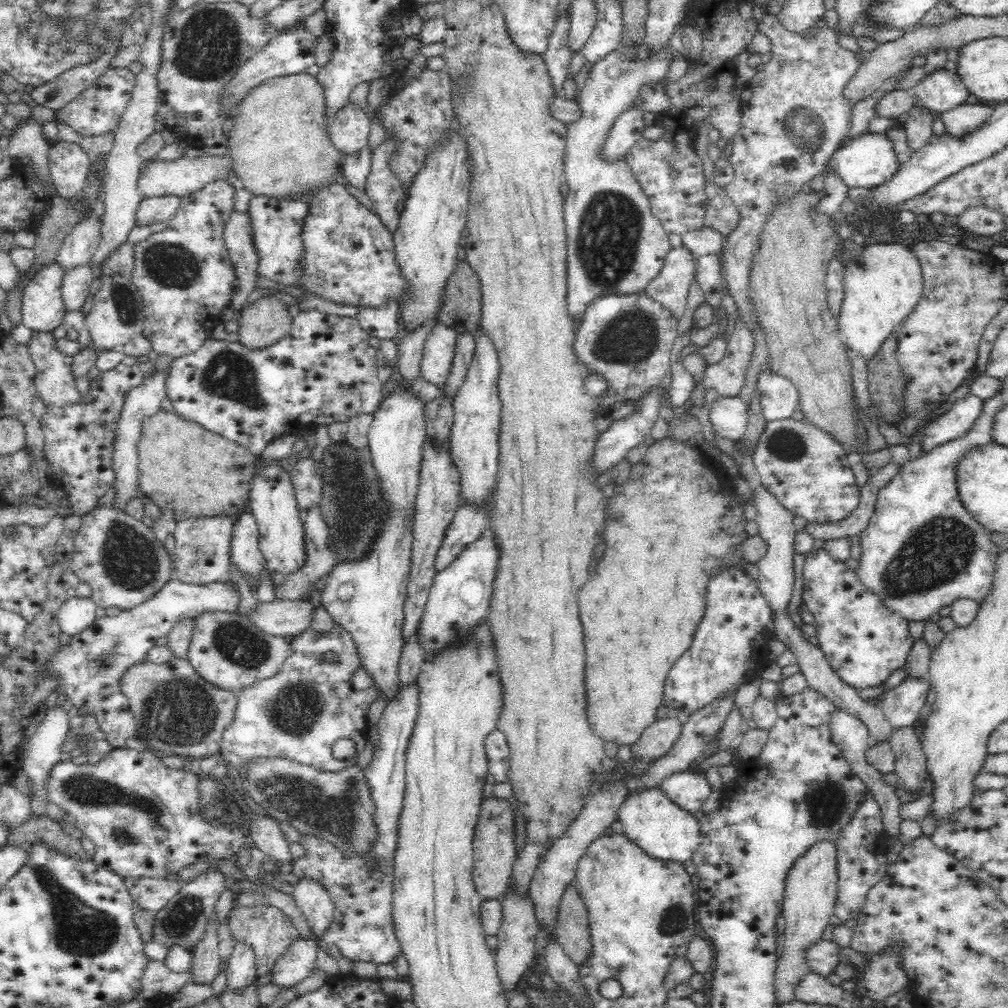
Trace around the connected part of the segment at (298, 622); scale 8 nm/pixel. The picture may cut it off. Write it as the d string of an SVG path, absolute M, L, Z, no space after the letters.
M305 598L294 601L277 599L258 603L252 612L242 616L265 634L289 639L310 627L312 612L312 604Z

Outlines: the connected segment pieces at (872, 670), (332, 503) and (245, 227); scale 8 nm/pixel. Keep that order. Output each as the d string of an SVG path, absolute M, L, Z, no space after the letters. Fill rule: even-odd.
M821 548L813 549L805 554L803 574L803 604L807 606L816 620L815 628L819 647L834 672L846 682L846 685L856 690L880 686L895 670L904 668L915 641L908 630L909 622L902 619L900 614L891 612L876 596L867 592L858 581L854 570L847 568L844 561L832 559Z
M346 439L333 441L333 443L324 451L322 466L322 496L320 496L320 514L324 519L324 524L328 527L328 545L329 550L337 555L337 564L348 564L348 562L360 562L366 555L372 552L371 546L373 540L379 537L383 529L383 522L389 517L387 514L391 511L391 504L383 496L383 486L379 481L372 457L369 443L366 442L364 448L354 448L347 443ZM352 510L360 510L360 518L352 518Z
M234 212L226 222L223 237L237 278L229 307L237 312L246 304L259 278L259 254L248 212Z

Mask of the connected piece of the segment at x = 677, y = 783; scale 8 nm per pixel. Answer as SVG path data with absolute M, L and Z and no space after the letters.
M689 770L668 774L660 787L672 802L691 813L700 810L712 792L705 772L695 774Z

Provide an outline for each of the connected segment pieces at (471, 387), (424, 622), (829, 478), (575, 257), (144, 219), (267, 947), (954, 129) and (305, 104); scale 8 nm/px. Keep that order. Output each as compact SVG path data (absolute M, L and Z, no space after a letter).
M481 323L471 331L476 349L464 382L454 395L453 425L449 436L449 447L455 465L461 476L461 500L473 500L484 504L497 481L500 452L500 425L502 403L499 399L498 379L500 376L500 357L492 337L481 330Z
M491 529L483 530L480 538L465 545L464 551L445 570L438 571L430 588L429 598L420 620L420 636L425 658L446 644L464 638L472 626L480 623L489 613L493 586L500 560L499 542Z
M801 416L767 422L753 452L753 465L765 486L790 512L802 516L807 522L837 523L846 518L858 505L860 488L848 462L848 450L833 434L808 423Z
M665 48L661 50L657 55L653 57L648 57L647 59L642 59L641 61L633 61L622 53L622 51L614 50L610 52L610 54L606 54L602 60L598 60L598 62L594 62L592 64L592 70L590 70L590 75L588 76L588 80L583 88L580 90L580 96L576 97L576 102L581 111L581 116L575 122L566 124L567 133L566 133L566 154L564 154L563 161L565 164L563 165L564 177L563 179L567 182L569 186L568 196L565 198L565 204L563 205L564 212L564 221L565 221L565 229L566 229L566 308L568 311L568 315L570 315L570 319L572 319L572 324L578 326L577 323L574 322L582 322L584 313L588 308L588 305L591 304L595 298L601 296L608 296L609 294L638 294L640 292L644 292L649 285L655 280L657 274L660 274L662 267L664 266L664 259L666 258L666 254L670 252L672 246L668 242L668 233L662 229L662 225L660 222L657 222L657 219L652 215L651 205L649 204L648 197L644 194L642 187L632 175L632 171L628 169L628 165L626 165L626 161L624 158L619 158L611 163L606 163L606 161L602 161L600 157L598 157L601 149L603 148L604 142L608 137L608 132L610 128L612 128L612 124L619 118L619 115L626 110L629 110L631 103L636 100L638 97L638 93L640 88L645 83L656 83L656 82L665 82L665 78L667 76L667 72L669 70L670 64L673 60L672 49Z
M172 195L143 198L136 210L136 226L154 228L158 222L166 224L176 215L180 200L181 197Z
M240 904L234 906L230 910L228 928L230 928L234 944L242 941L254 951L257 978L268 974L274 968L276 959L280 958L293 942L300 940L300 933L294 927L291 919L279 908L268 904L252 904L247 907L242 907Z
M962 104L953 110L940 114L945 134L953 138L962 138L975 132L993 112L991 106L982 104Z
M300 73L296 75L290 75L282 78L272 78L271 81L267 81L264 84L260 84L256 89L250 91L248 96L240 102L236 113L234 115L234 124L231 128L230 138L228 141L228 148L230 148L230 153L232 153L233 158L233 168L237 174L237 178L240 178L243 182L243 186L246 190L249 190L252 195L262 195L269 196L270 198L276 199L286 199L286 194L302 194L304 190L308 188L320 188L326 184L326 180L334 180L336 174L342 172L340 166L342 165L341 158L343 155L332 145L329 138L329 123L330 121L326 119L326 104L324 97L323 87L318 83L315 76Z

